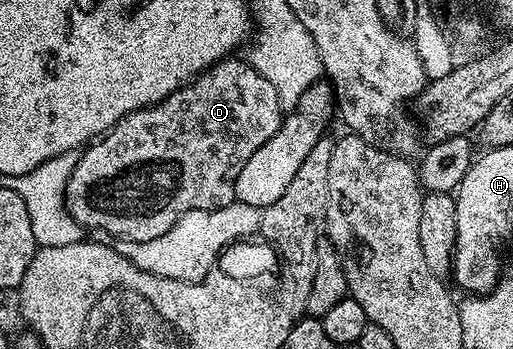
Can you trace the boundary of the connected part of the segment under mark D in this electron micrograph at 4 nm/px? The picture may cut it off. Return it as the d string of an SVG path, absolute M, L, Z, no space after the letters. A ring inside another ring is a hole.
M233 60L217 62L182 89L167 95L160 105L128 113L100 140L90 144L78 156L65 188L65 207L69 215L86 230L101 228L113 237L122 237L125 243L132 243L167 235L177 218L187 211L211 211L233 202L235 179L239 179L243 163L281 129L283 120L275 87L271 87L248 60Z

